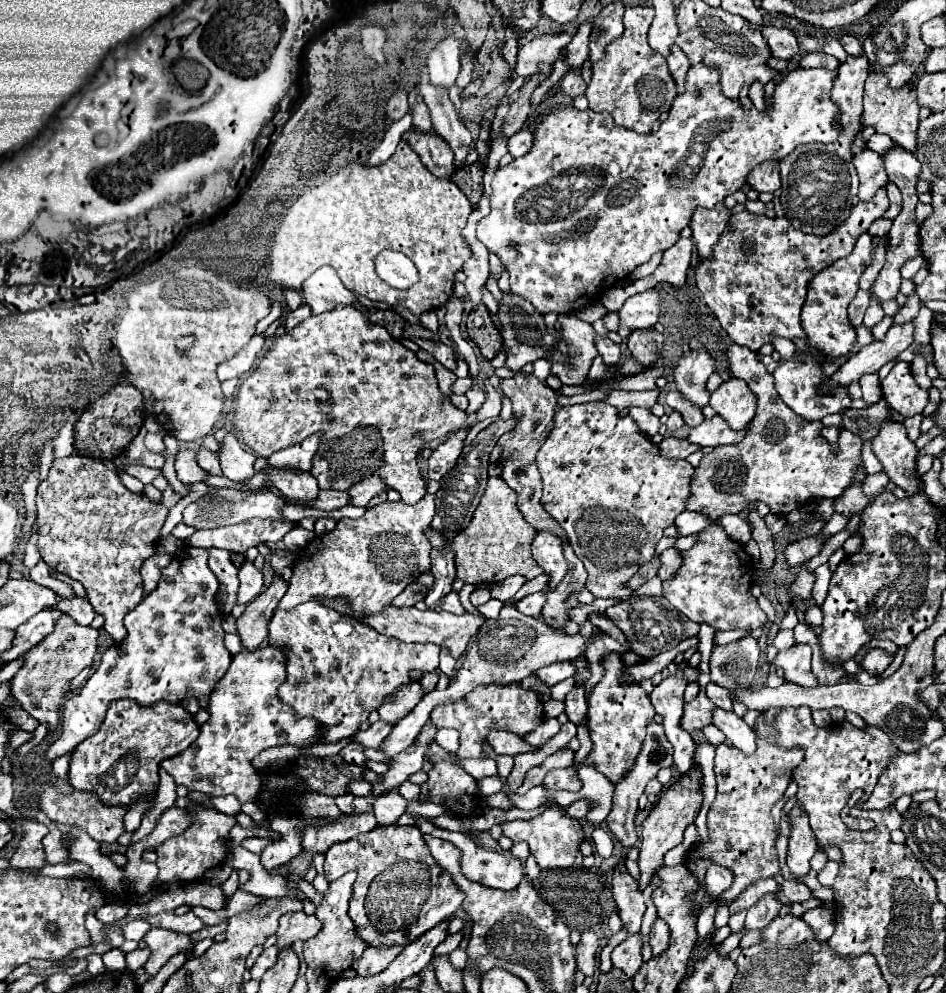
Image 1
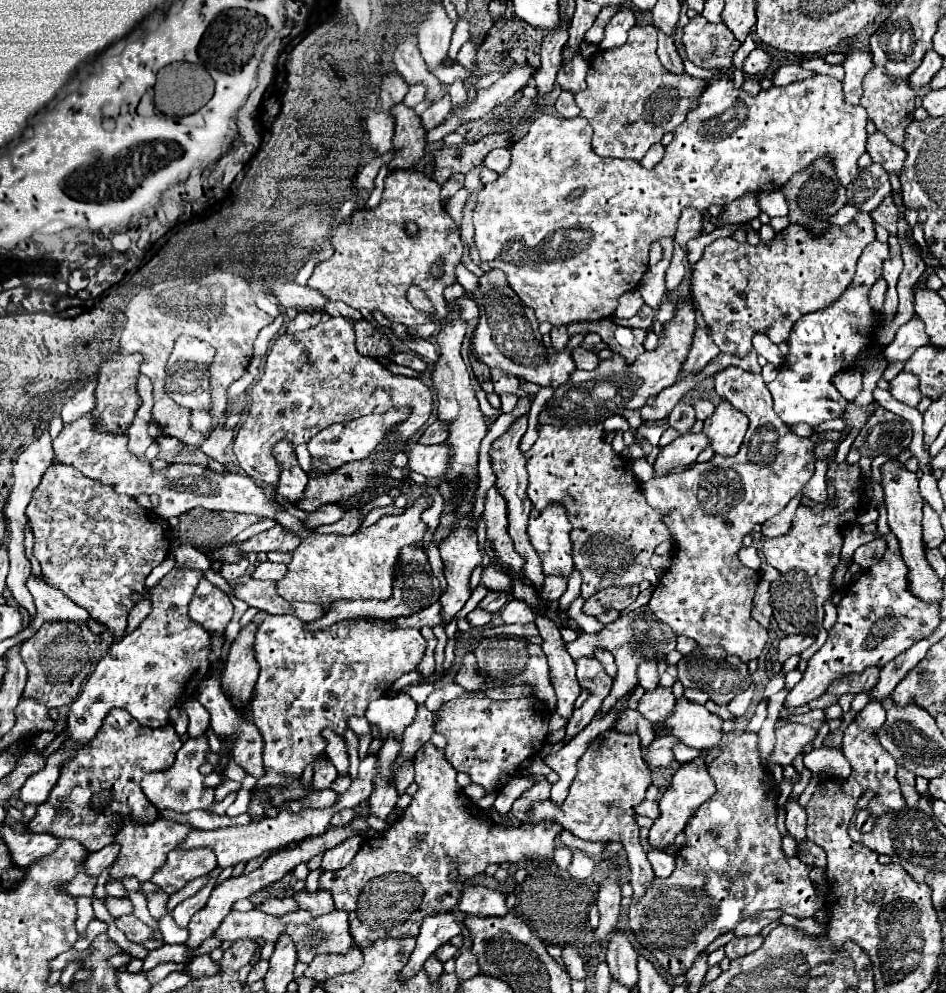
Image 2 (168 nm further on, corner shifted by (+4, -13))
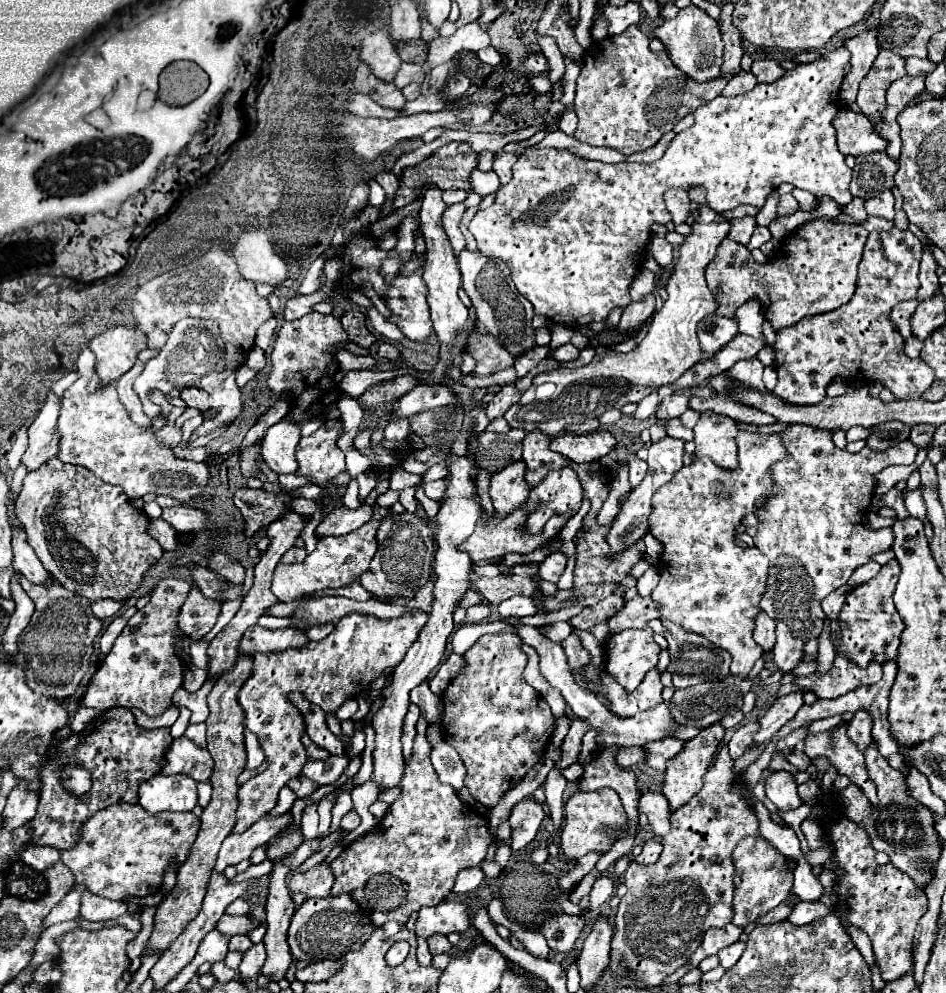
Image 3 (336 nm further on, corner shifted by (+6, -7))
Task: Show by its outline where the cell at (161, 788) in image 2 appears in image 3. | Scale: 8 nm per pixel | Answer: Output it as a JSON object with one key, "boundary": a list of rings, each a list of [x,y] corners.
{"boundary":[[[162,775],[140,783],[140,805],[146,811],[192,811],[198,803],[196,781],[188,775]]]}

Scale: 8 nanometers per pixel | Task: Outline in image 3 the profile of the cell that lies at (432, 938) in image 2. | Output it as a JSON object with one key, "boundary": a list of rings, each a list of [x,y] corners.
{"boundary":[[[444,901],[436,907],[422,907],[416,919],[416,935],[422,939],[430,939],[438,933],[450,935],[454,931],[462,933],[470,925],[470,917],[464,903]]]}

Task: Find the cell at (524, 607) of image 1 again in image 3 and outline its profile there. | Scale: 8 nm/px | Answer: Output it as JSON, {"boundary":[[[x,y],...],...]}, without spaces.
{"boundary":[[[512,597],[512,599],[502,601],[498,605],[498,613],[500,613],[502,621],[512,623],[512,621],[524,617],[524,615],[534,615],[536,607],[534,607],[530,597]]]}

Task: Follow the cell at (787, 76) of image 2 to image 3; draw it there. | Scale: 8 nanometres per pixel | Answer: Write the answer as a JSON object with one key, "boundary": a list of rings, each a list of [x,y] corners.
{"boundary":[[[770,59],[754,61],[750,71],[756,75],[756,79],[760,83],[774,83],[776,79],[780,79],[786,73],[786,69],[778,61],[770,61]]]}

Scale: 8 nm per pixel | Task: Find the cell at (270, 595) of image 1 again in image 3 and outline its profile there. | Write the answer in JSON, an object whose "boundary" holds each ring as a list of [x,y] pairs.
{"boundary":[[[240,653],[234,667],[224,671],[218,677],[218,681],[214,683],[214,689],[208,695],[210,717],[206,719],[206,727],[208,727],[208,751],[210,751],[210,755],[216,763],[214,773],[210,777],[210,783],[212,783],[214,791],[212,791],[212,799],[210,799],[208,807],[202,811],[202,817],[200,817],[202,825],[200,825],[198,837],[192,845],[192,851],[188,853],[188,859],[184,861],[184,865],[178,869],[178,883],[170,891],[170,895],[166,895],[162,899],[162,903],[156,909],[154,931],[152,931],[152,937],[148,941],[148,949],[160,949],[160,951],[168,949],[172,945],[172,941],[184,931],[188,921],[192,921],[198,915],[202,899],[206,895],[208,879],[212,875],[212,867],[216,863],[218,849],[220,849],[222,841],[232,833],[232,827],[236,823],[236,807],[238,807],[236,779],[244,771],[244,765],[246,765],[244,709],[238,703],[238,693],[240,693],[244,681],[248,679],[250,671],[252,671],[252,657]]]}

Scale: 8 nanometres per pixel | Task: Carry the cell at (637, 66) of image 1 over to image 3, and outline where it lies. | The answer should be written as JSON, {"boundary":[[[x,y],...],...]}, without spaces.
{"boundary":[[[638,25],[628,27],[622,35],[592,41],[582,61],[574,99],[578,115],[574,137],[588,145],[614,147],[624,155],[656,145],[682,117],[716,97],[732,77],[726,73],[704,83],[694,81],[682,73],[664,51],[654,53],[648,47],[648,35]]]}

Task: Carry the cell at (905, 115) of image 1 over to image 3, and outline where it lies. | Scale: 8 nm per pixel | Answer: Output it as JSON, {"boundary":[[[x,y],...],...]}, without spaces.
{"boundary":[[[880,49],[872,69],[860,81],[860,93],[856,99],[856,105],[868,119],[872,119],[872,123],[880,123],[882,113],[888,107],[886,103],[888,85],[904,73],[906,73],[904,59],[900,59],[900,55],[888,49]]]}

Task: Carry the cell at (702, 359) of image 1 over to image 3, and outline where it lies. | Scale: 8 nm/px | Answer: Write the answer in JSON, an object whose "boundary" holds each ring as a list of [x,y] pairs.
{"boundary":[[[708,315],[698,323],[696,331],[700,339],[702,357],[706,357],[706,355],[714,355],[716,351],[720,351],[720,347],[724,347],[738,333],[738,323],[736,319]]]}

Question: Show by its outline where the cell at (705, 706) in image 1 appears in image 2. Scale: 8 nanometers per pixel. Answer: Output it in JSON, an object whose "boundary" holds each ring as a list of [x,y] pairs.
{"boundary":[[[656,737],[648,749],[642,749],[642,759],[650,767],[670,767],[674,757],[672,757],[672,745],[678,743],[674,737]]]}

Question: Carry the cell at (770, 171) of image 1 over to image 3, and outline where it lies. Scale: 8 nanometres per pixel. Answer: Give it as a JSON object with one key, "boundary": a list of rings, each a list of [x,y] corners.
{"boundary":[[[708,205],[700,207],[700,217],[694,221],[692,225],[692,233],[686,237],[684,245],[680,247],[680,257],[678,263],[674,267],[674,273],[666,285],[668,291],[668,299],[664,303],[664,307],[654,313],[652,317],[652,325],[646,333],[646,337],[638,343],[638,347],[630,353],[616,353],[616,351],[604,351],[600,355],[594,355],[590,365],[578,367],[578,369],[556,369],[552,373],[540,373],[534,377],[532,387],[522,393],[520,403],[516,407],[510,407],[508,413],[504,415],[504,419],[516,427],[516,423],[524,429],[524,431],[534,431],[540,429],[546,435],[558,437],[564,435],[566,427],[572,423],[584,423],[588,419],[598,419],[604,411],[616,407],[622,409],[628,403],[638,403],[640,399],[644,399],[646,395],[650,395],[652,391],[656,391],[662,385],[670,385],[674,383],[686,369],[690,369],[694,363],[700,361],[700,345],[696,339],[696,323],[714,313],[716,311],[716,301],[714,295],[708,291],[706,287],[706,279],[704,279],[704,267],[708,265],[708,261],[712,261],[712,255],[716,251],[716,247],[720,245],[720,241],[728,235],[730,231],[730,221],[726,217],[722,217],[722,213],[712,211]]]}

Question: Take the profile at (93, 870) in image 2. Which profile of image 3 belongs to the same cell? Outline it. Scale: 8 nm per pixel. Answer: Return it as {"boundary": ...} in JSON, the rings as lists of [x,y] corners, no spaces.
{"boundary":[[[76,883],[72,887],[72,891],[48,913],[48,917],[44,921],[44,927],[50,927],[54,923],[76,919],[80,915],[80,899],[82,899],[82,893],[84,891],[86,891],[86,885],[84,883]]]}

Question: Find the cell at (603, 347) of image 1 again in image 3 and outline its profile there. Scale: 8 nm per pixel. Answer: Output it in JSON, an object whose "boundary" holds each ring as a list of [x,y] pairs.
{"boundary":[[[566,343],[554,351],[556,361],[574,361],[574,359],[578,359],[578,355],[580,355],[580,349],[574,347],[572,343]]]}

